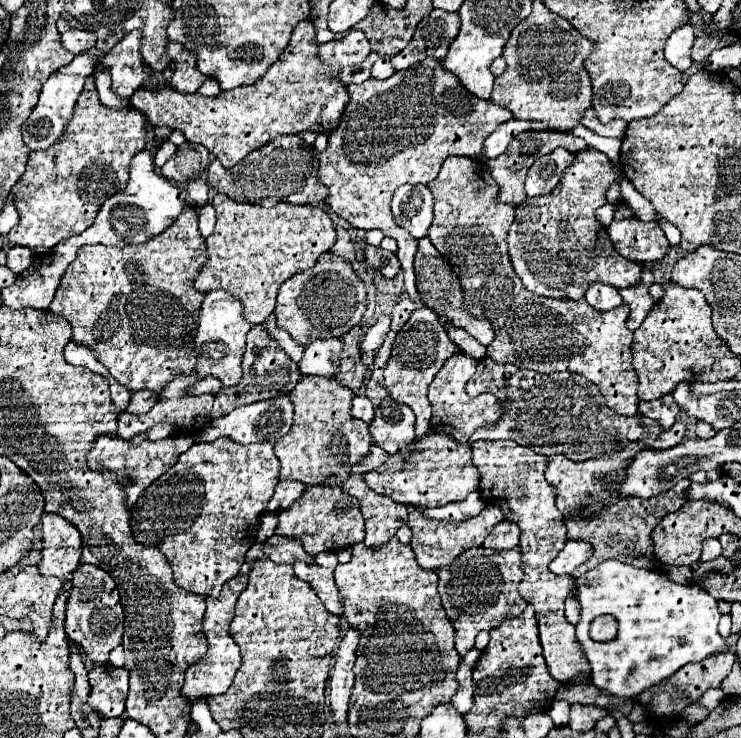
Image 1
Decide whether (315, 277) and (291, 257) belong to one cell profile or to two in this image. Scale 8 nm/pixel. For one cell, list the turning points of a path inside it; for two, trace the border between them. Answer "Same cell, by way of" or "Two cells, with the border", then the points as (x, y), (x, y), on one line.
Two cells, with the border (273, 314), (281, 285), (287, 279), (293, 277), (293, 275), (314, 267), (317, 259), (323, 253), (330, 252)

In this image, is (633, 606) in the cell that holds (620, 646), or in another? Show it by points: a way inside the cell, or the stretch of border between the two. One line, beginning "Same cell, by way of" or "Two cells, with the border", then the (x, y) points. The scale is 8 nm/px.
Same cell, by way of (627, 625)

